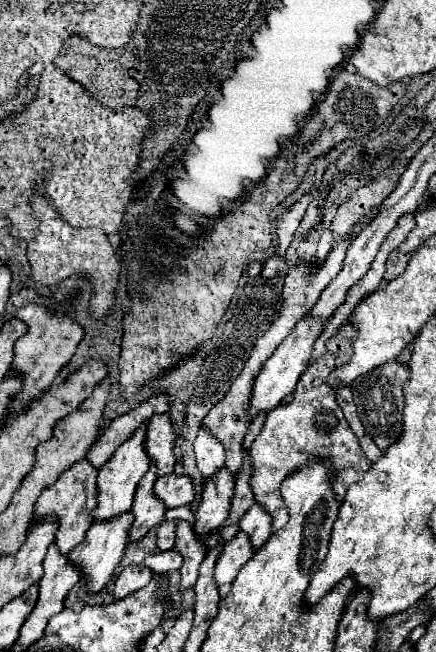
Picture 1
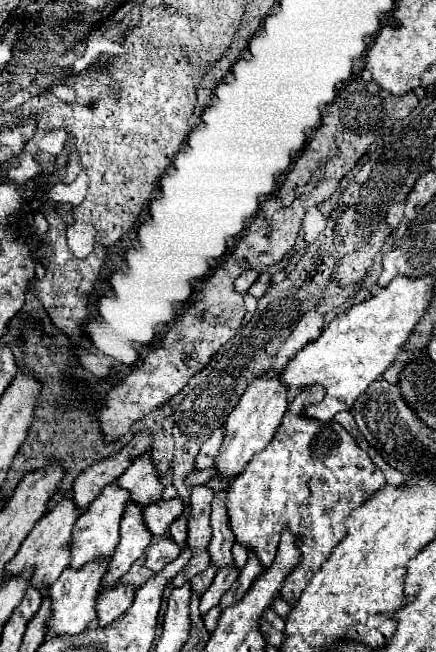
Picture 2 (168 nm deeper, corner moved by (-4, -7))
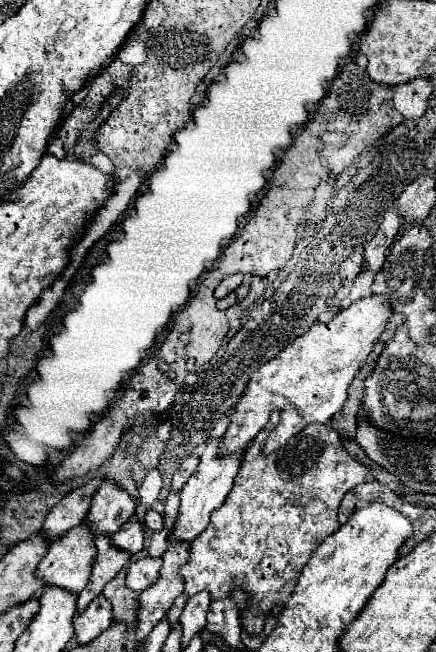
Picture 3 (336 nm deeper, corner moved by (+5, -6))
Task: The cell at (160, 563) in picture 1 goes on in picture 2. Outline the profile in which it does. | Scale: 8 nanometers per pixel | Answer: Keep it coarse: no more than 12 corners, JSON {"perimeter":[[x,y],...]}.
{"perimeter":[[212,491],[190,495],[186,545],[192,559],[172,577],[182,587],[210,565]]}

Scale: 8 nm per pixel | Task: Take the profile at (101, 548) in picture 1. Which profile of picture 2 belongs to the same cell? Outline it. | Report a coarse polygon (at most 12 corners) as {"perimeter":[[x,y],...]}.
{"perimeter":[[110,559],[66,569],[46,595],[46,633],[78,635],[96,619]]}

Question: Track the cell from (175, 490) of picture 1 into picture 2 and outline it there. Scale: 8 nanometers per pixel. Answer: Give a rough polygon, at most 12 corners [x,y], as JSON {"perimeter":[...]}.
{"perimeter":[[180,499],[144,507],[142,519],[152,537],[166,535],[182,515]]}

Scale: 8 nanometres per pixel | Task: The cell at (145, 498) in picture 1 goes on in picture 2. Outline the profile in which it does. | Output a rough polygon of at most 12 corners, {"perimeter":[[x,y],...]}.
{"perimeter":[[128,503],[120,521],[120,543],[102,587],[116,585],[146,553],[152,535],[142,509]]}

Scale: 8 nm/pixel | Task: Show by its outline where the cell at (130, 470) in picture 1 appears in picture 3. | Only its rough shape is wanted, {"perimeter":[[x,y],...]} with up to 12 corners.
{"perimeter":[[83,520],[51,542],[37,576],[83,590],[97,548]]}

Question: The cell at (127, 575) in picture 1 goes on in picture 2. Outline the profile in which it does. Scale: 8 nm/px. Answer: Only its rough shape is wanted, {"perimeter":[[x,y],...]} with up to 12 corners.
{"perimeter":[[130,585],[104,589],[96,599],[98,625],[108,627],[132,605]]}

